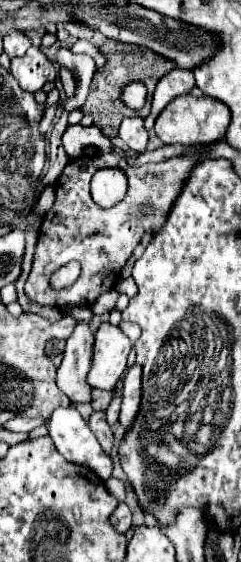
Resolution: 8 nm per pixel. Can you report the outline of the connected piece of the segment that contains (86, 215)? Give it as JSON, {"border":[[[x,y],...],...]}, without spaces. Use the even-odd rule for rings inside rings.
{"border":[[[107,153],[85,155],[71,161],[57,181],[55,203],[41,223],[33,269],[25,283],[25,293],[29,295],[29,299],[39,305],[65,309],[69,305],[91,305],[101,293],[111,291],[115,287],[119,271],[141,241],[143,233],[153,233],[165,223],[169,207],[173,205],[185,177],[193,169],[193,165],[197,165],[197,161],[197,157],[187,155],[163,163],[129,165],[125,159]],[[101,167],[119,167],[125,171],[129,181],[127,197],[111,209],[101,209],[97,203],[93,203],[89,193],[89,181]],[[73,259],[81,263],[79,279],[69,289],[49,289],[49,277],[53,275],[53,271]]]}

